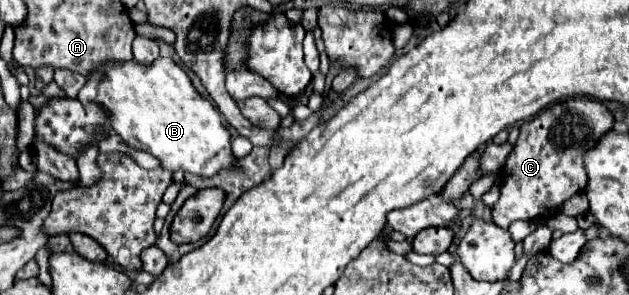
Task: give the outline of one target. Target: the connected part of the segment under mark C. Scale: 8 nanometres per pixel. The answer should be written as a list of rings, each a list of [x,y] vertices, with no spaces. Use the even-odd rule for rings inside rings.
[[[589,97],[555,103],[531,121],[525,121],[503,169],[501,197],[491,207],[493,223],[507,229],[516,220],[534,220],[538,216],[544,220],[555,215],[567,199],[585,189],[583,153],[609,129],[613,129],[613,115],[603,103]]]

